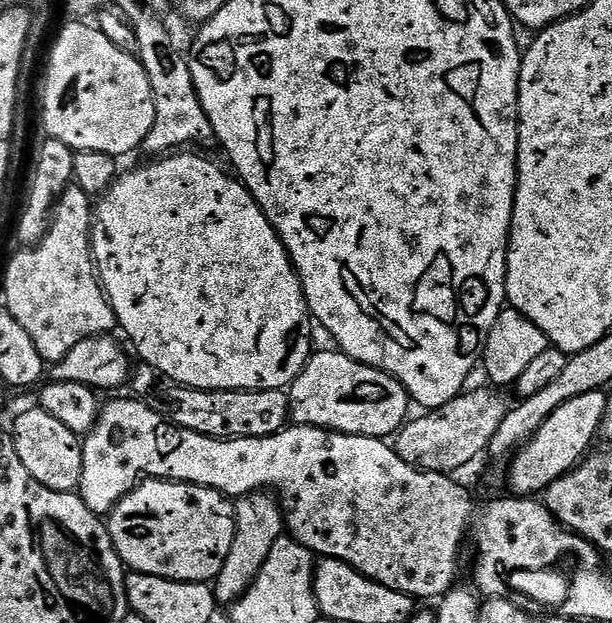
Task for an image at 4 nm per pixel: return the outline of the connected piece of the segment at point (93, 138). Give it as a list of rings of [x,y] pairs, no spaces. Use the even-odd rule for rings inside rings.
[[[78,19],[66,24],[70,25],[59,31],[50,49],[50,62],[46,65],[46,86],[42,89],[42,125],[46,128],[45,136],[75,151],[100,151],[119,159],[125,158],[125,153],[133,149],[141,150],[156,119],[152,87],[142,62],[135,54],[125,53],[116,47],[93,24]]]

